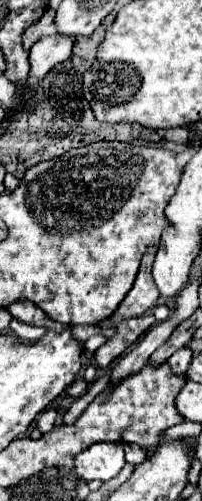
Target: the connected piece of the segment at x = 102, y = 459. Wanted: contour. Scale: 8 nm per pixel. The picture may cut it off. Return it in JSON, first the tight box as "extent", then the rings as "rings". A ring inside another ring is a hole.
{"extent":[75,443,123,481],"rings":[[[97,443],[75,457],[75,471],[85,481],[113,479],[123,465],[123,443]]]}

